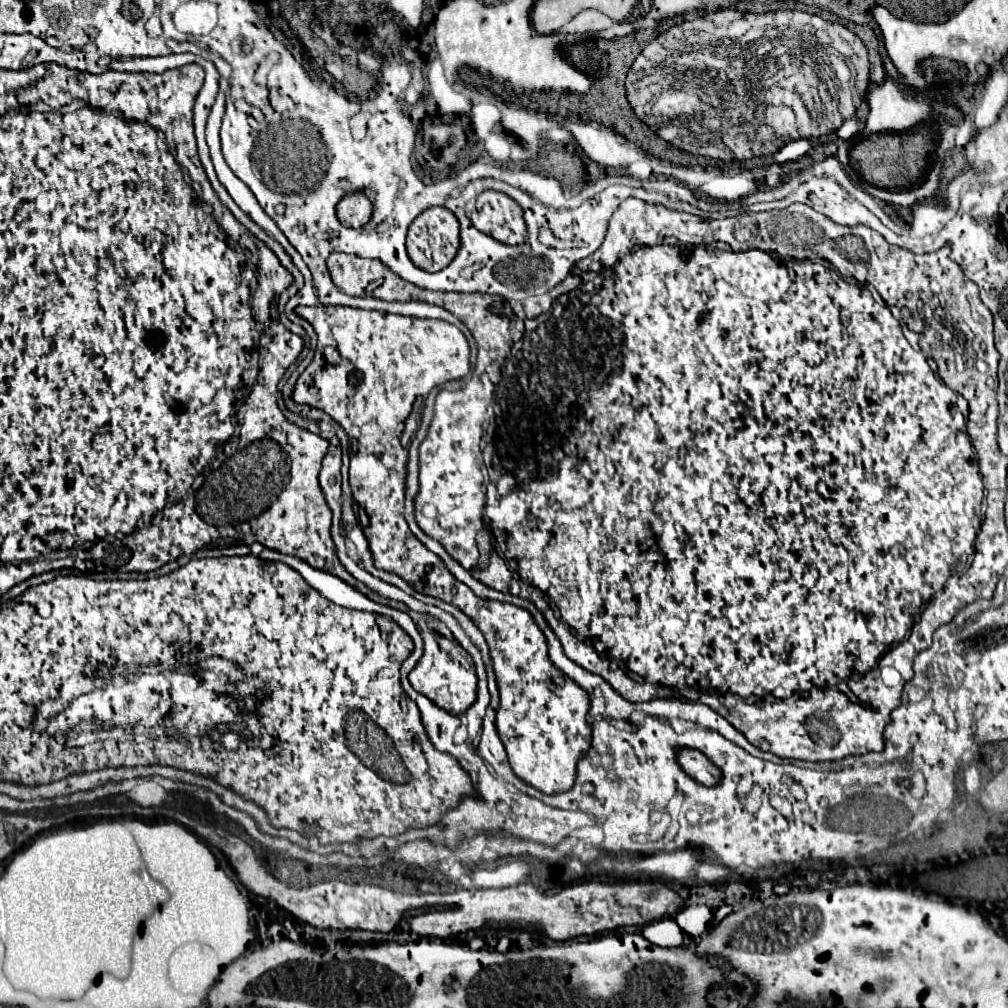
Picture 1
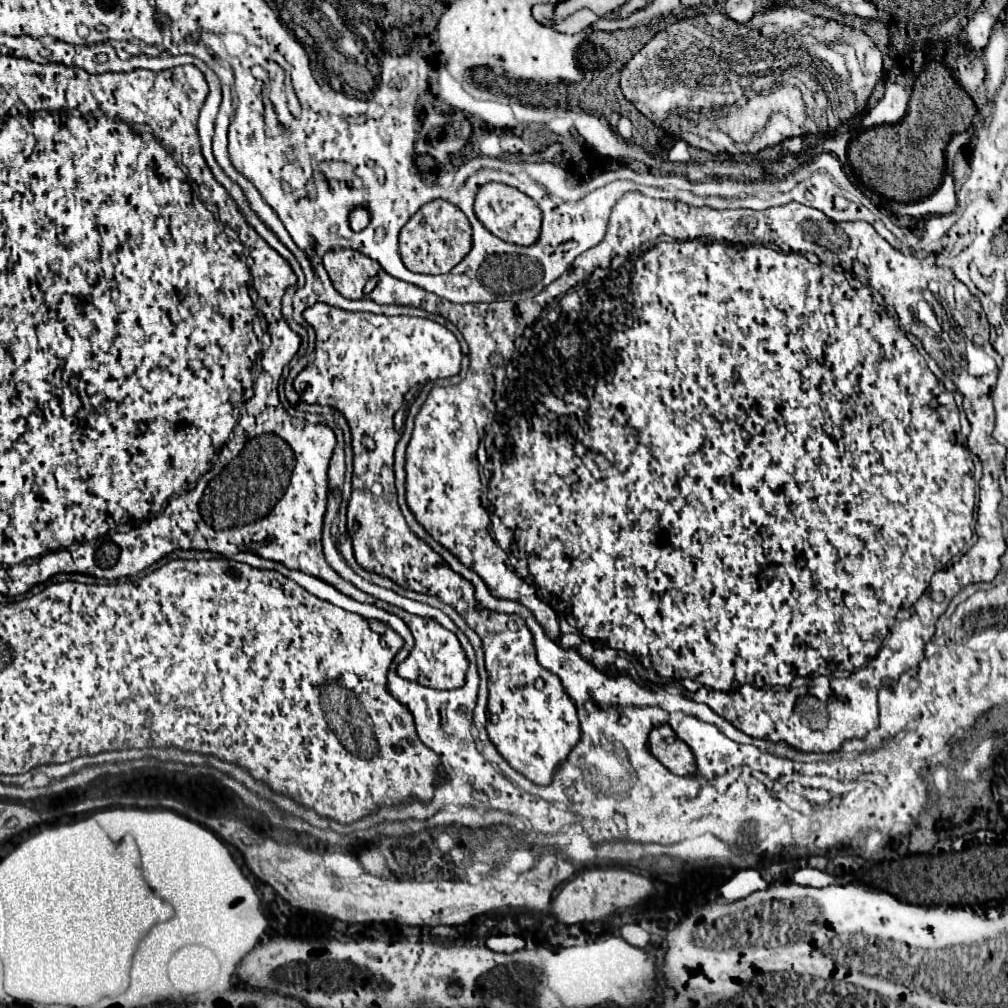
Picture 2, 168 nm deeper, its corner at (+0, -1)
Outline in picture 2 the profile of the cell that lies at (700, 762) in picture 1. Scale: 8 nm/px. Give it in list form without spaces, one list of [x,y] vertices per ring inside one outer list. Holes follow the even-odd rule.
[[[664,724],[650,732],[650,752],[678,776],[694,776],[698,772],[696,758],[688,744],[684,744],[676,732]]]

